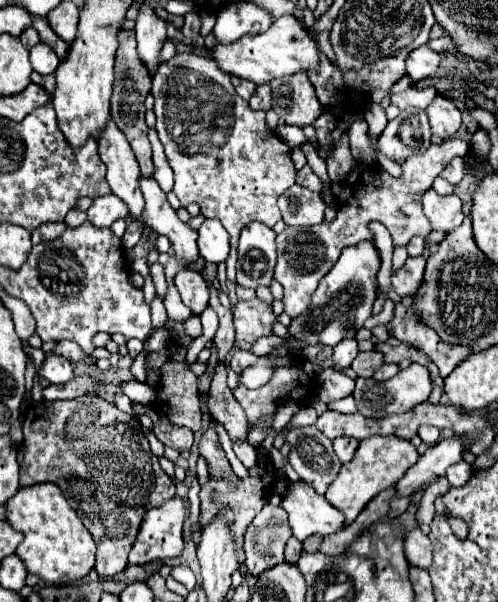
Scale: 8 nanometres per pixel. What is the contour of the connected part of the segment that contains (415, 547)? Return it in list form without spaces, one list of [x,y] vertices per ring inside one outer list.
[[[411,529],[405,533],[403,537],[403,549],[405,549],[405,557],[411,565],[417,565],[421,569],[427,569],[431,565],[431,541],[427,535],[421,533],[421,529]]]

